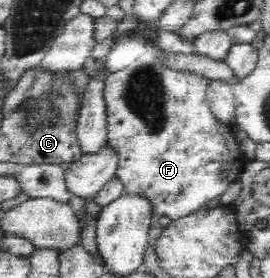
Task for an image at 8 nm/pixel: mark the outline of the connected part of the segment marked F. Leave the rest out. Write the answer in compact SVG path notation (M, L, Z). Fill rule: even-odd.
M141 32L123 35L112 43L106 55L103 97L105 98L105 104L107 104L107 144L109 144L111 148L117 148L117 152L119 152L119 167L116 171L116 175L124 186L124 192L135 195L146 195L152 204L152 209L155 214L159 214L160 217L166 216L172 221L176 221L177 219L182 219L191 213L199 211L199 209L206 207L209 201L225 193L231 183L235 183L235 181L239 180L239 175L247 163L247 158L240 150L240 144L235 142L233 127L229 128L221 125L213 117L207 105L206 95L207 87L209 87L210 83L209 78L193 72L164 68L158 62L158 59L156 59L161 49L157 45L152 45L152 43L153 42L145 38L145 34L141 34Z

